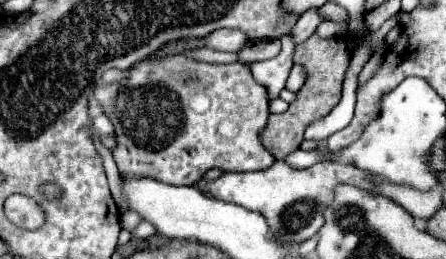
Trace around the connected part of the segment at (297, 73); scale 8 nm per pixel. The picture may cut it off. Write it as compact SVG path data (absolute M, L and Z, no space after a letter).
M293 66L291 74L289 74L289 80L286 82L287 90L299 90L305 82L305 70L301 66Z

